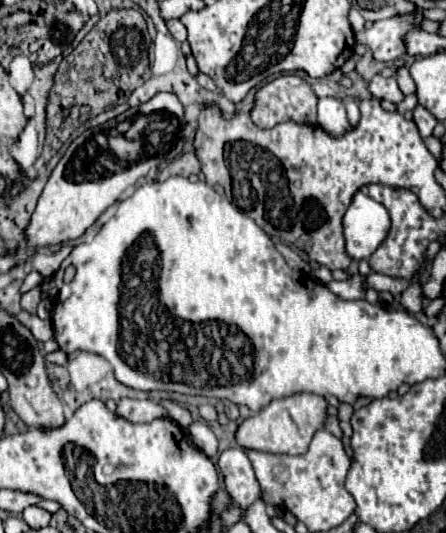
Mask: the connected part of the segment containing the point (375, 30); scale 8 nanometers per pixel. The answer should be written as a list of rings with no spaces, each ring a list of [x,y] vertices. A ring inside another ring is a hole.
[[[396,16],[394,20],[374,22],[370,28],[356,34],[356,42],[372,50],[374,60],[390,62],[404,54],[402,36],[420,22],[422,16]]]

